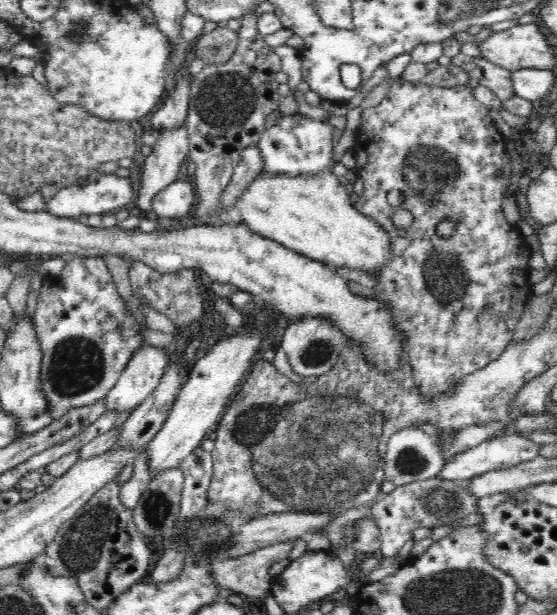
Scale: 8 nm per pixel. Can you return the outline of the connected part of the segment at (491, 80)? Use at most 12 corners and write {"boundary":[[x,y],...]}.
{"boundary":[[462,53],[450,64],[501,100],[515,95],[511,71]]}

